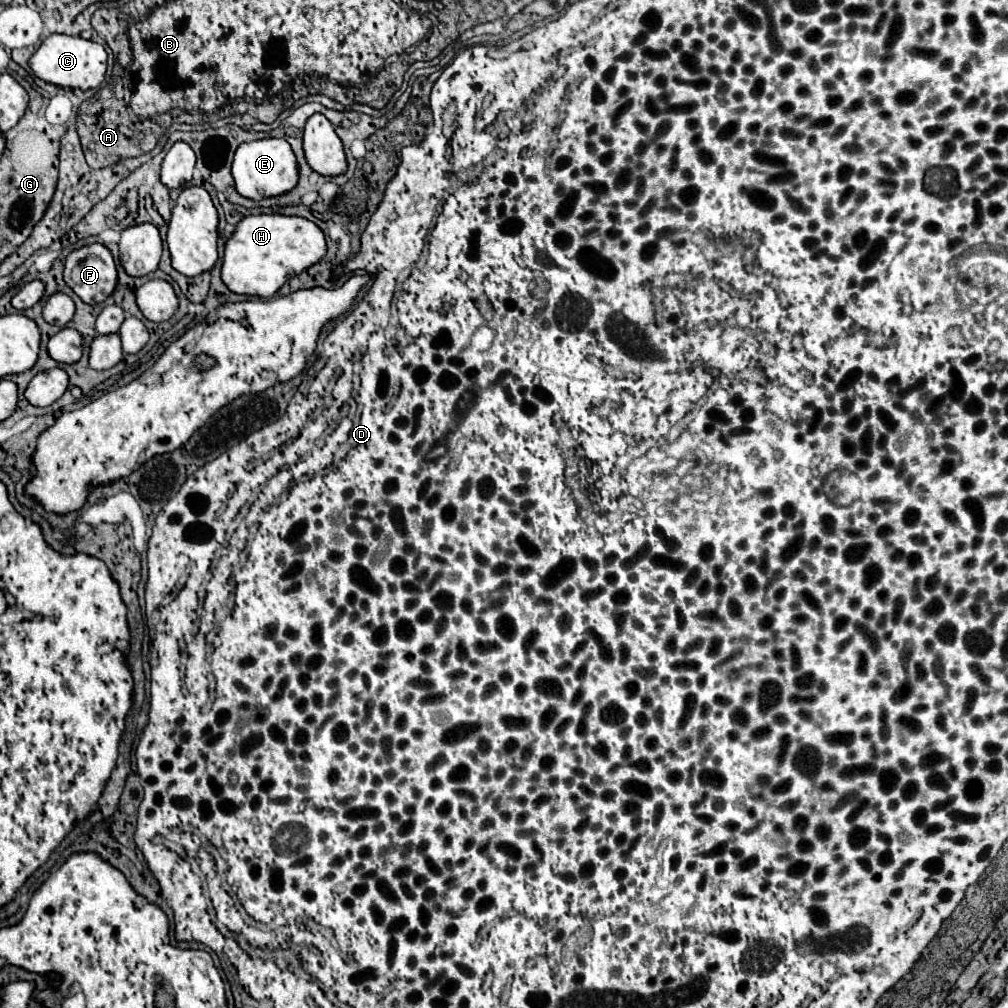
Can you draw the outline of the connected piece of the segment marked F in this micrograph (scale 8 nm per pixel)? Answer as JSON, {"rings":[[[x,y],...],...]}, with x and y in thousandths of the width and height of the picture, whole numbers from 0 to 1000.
{"rings":[[[97,240],[75,246],[65,258],[63,278],[85,302],[103,300],[117,280],[111,250]]]}

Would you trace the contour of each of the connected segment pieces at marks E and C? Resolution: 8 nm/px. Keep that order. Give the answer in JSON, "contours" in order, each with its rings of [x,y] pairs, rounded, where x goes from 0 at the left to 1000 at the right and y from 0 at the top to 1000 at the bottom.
{"contours":[[[[262,137],[236,145],[230,163],[230,175],[234,179],[234,188],[242,196],[262,198],[284,192],[296,183],[296,163],[288,143],[282,137]]],[[[52,34],[48,36],[42,46],[32,54],[28,60],[32,71],[50,83],[62,85],[62,87],[79,87],[79,89],[89,89],[97,87],[105,75],[105,60],[107,54],[103,46],[91,40],[83,40],[79,36],[65,36],[65,34]]]]}

